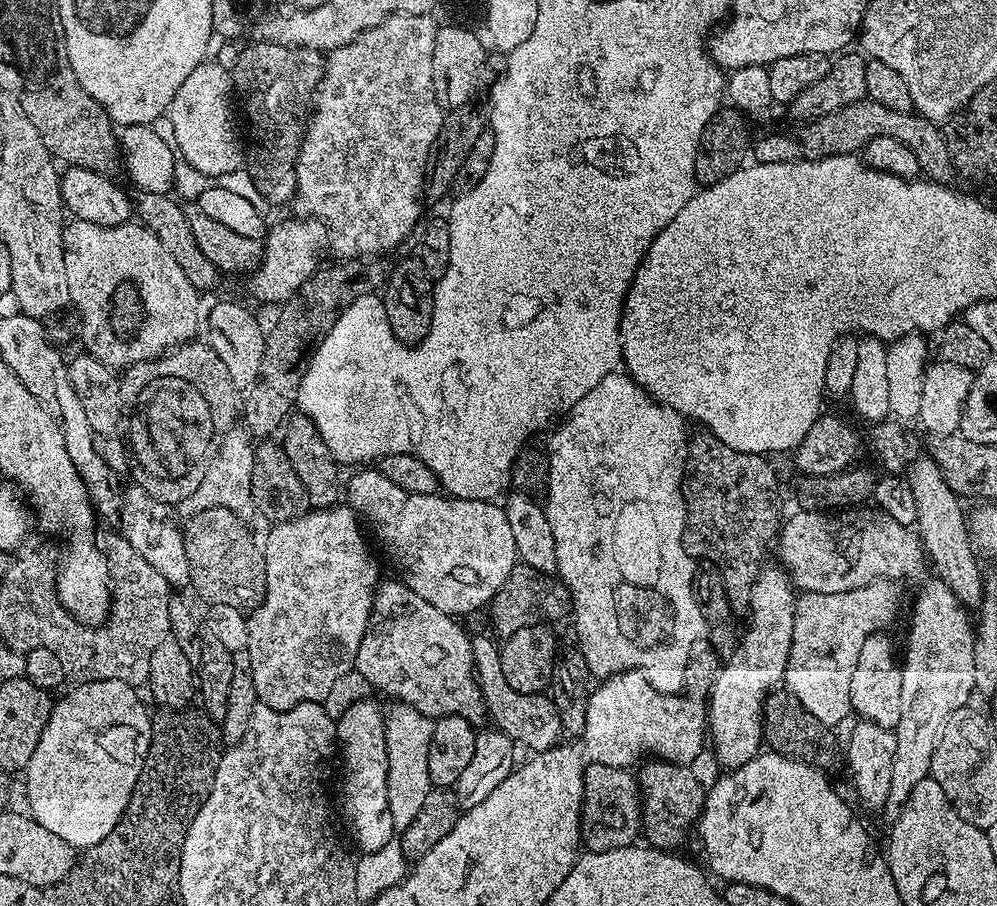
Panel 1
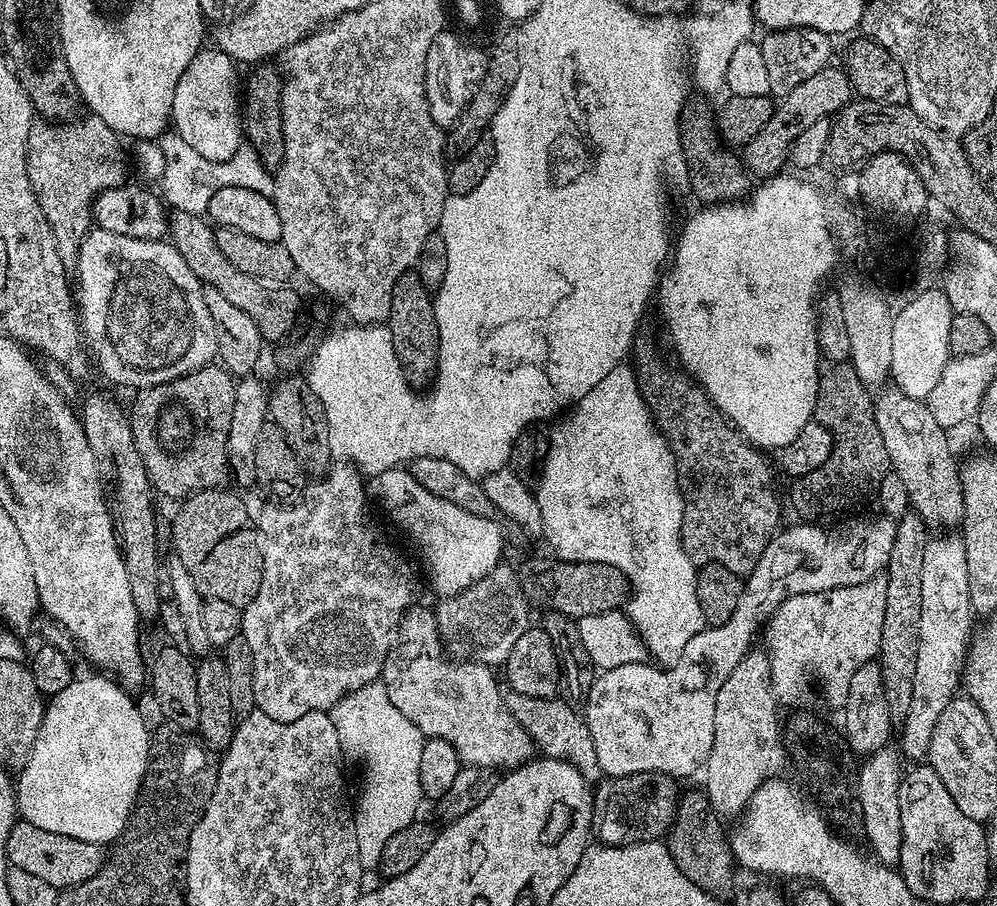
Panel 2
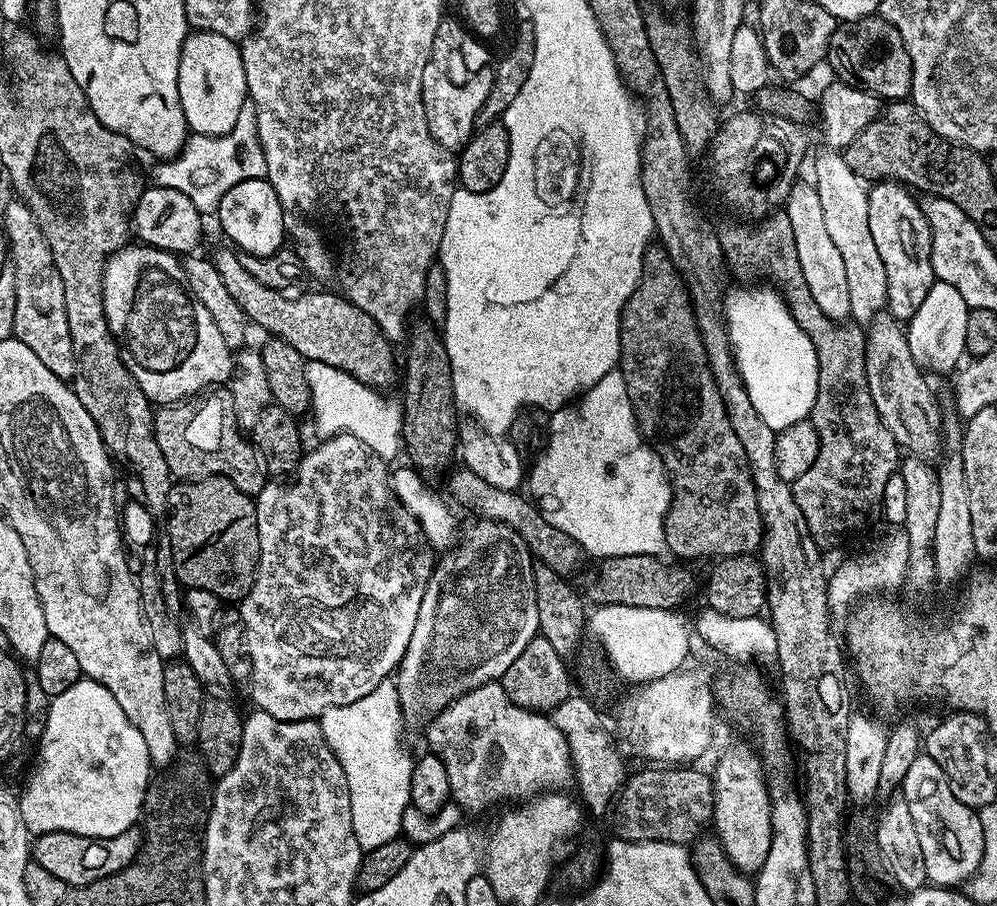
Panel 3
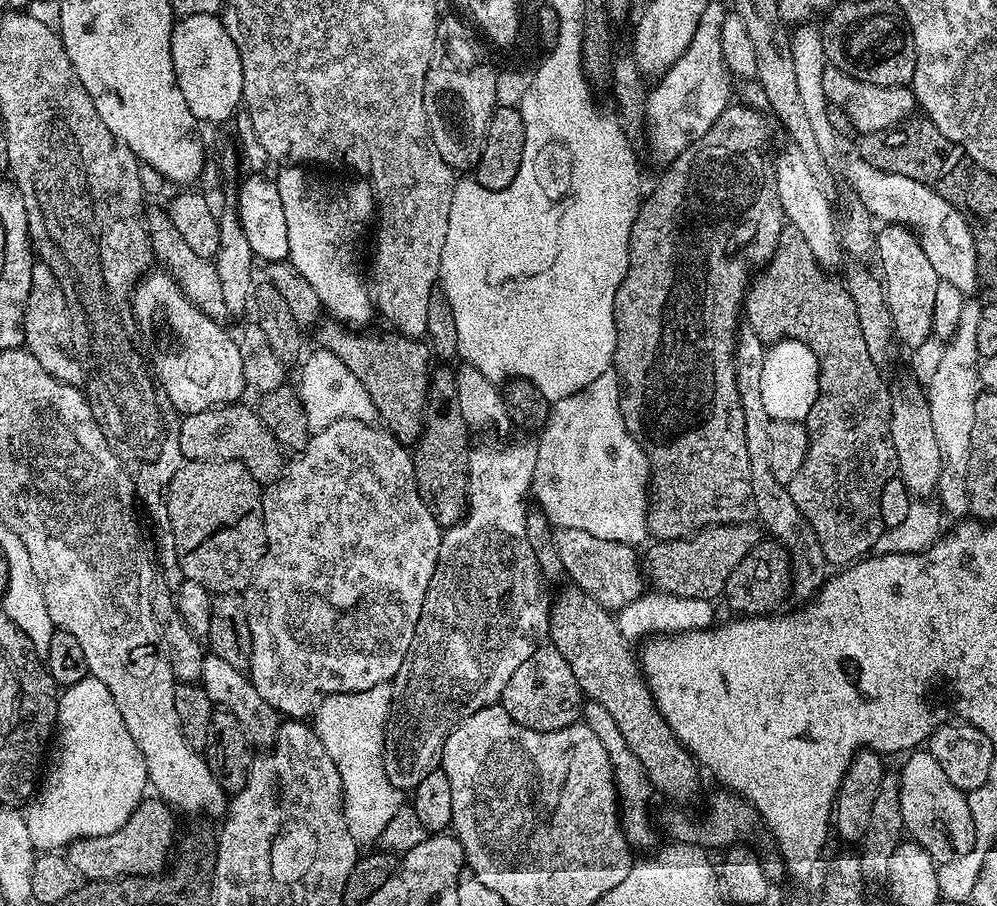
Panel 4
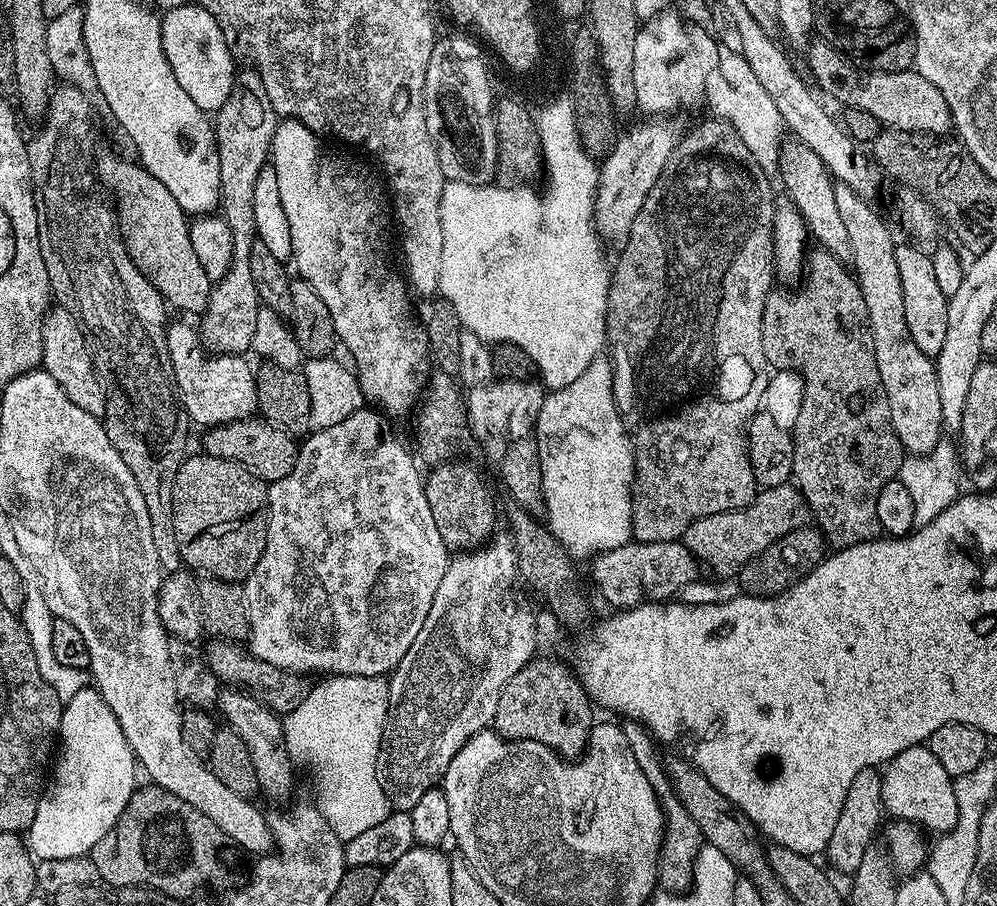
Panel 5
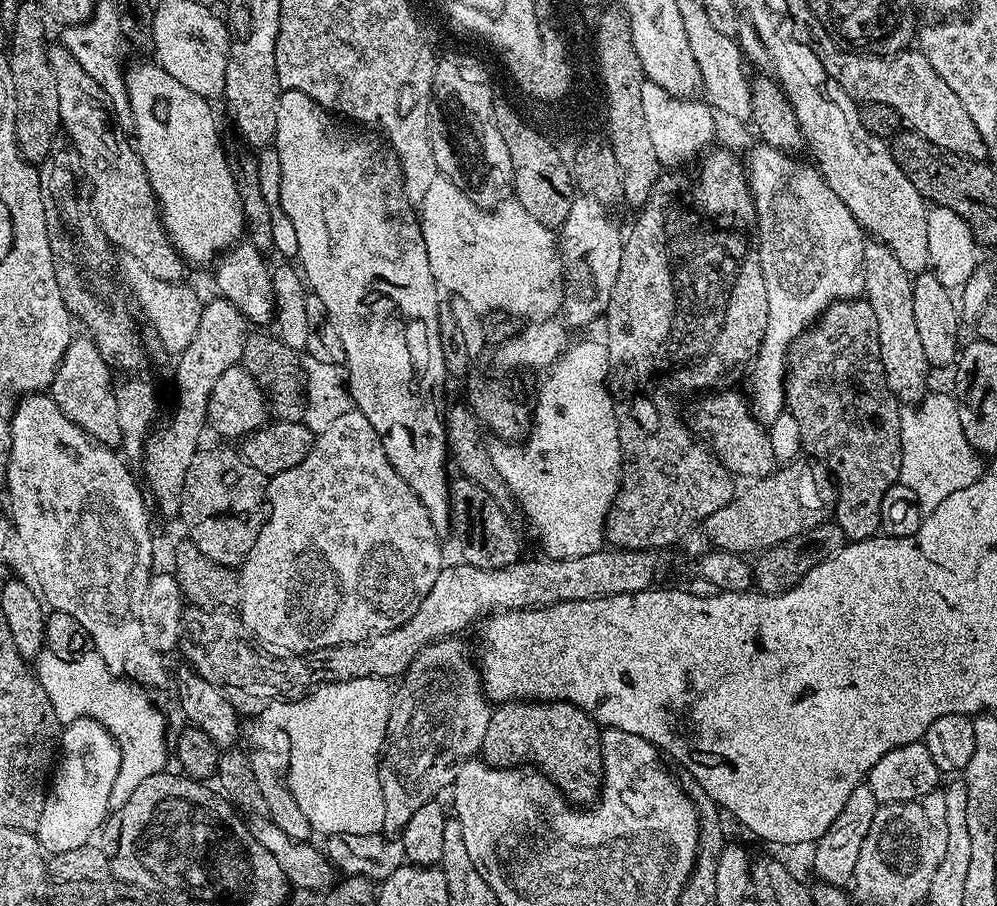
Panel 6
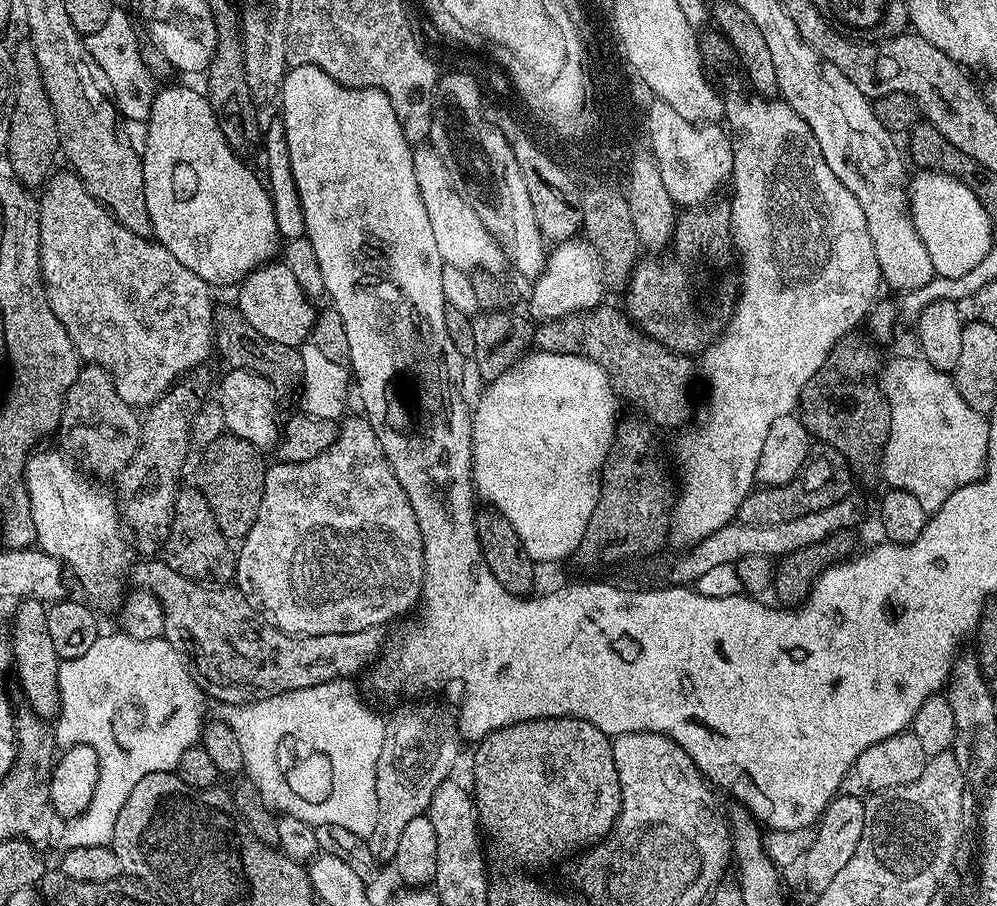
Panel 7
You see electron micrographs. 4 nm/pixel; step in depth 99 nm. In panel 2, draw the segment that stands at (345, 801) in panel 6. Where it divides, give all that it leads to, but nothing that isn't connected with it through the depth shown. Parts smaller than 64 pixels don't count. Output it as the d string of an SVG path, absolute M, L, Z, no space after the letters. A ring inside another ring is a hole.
M383 682L367 684L351 692L349 696L343 696L331 708L330 715L345 753L357 752L364 759L364 789L360 792L360 808L358 804L354 815L358 858L365 870L372 870L382 858L382 846L386 846L386 842L390 842L390 838L394 838L398 830L417 819L416 811L420 808L420 800L425 799L422 782L418 778L418 765L422 762L422 746L426 738L420 733L418 726L414 726L414 722L410 722L410 718L406 718L406 714L402 714L402 710L398 710L394 702L390 702L390 694L386 694Z

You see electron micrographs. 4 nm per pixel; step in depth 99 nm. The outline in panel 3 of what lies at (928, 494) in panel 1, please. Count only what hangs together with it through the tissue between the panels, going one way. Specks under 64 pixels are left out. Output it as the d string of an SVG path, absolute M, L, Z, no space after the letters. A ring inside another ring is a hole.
M877 315L867 325L864 353L866 382L870 386L870 398L874 398L874 410L878 410L878 418L882 418L882 426L890 430L905 453L925 462L935 461L942 452L940 404L936 401L935 394L928 389L929 377L917 366L914 356L910 354L905 325L893 316Z

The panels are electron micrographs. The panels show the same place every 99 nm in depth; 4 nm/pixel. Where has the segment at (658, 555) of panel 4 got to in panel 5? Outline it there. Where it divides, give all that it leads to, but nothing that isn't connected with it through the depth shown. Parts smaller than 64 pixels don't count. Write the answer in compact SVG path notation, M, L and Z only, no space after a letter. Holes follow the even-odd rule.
M789 482L761 489L751 503L737 511L720 511L696 519L684 531L682 543L706 568L708 566L720 576L733 577L748 561L768 549L778 538L805 527L809 518L808 504L796 485Z

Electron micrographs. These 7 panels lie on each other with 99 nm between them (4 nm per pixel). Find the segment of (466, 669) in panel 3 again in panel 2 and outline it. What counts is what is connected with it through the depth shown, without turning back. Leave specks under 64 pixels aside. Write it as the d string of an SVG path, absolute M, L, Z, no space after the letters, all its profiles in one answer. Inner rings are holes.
M507 562L497 564L493 572L483 576L474 586L453 596L445 596L439 602L441 604L434 608L434 615L441 641L447 647L449 644L450 647L457 648L460 651L457 653L478 664L503 665L510 650L514 650L514 642L518 642L518 638L522 638L522 634L530 626L529 600L523 594L517 569Z

